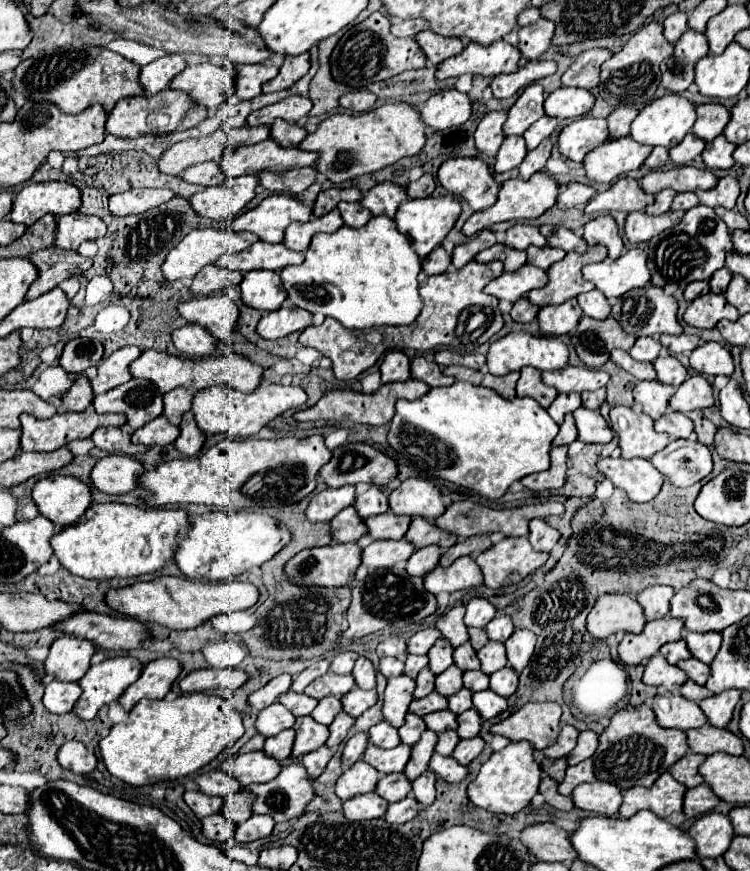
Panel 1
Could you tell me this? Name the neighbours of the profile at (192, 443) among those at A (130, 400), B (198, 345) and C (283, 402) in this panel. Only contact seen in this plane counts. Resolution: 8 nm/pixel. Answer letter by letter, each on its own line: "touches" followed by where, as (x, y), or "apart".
A: apart
B: apart
C: touches (196, 423)

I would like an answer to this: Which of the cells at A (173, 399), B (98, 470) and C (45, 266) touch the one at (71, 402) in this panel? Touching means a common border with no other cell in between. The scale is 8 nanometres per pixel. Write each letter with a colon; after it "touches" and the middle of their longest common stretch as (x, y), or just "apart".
A: apart
B: apart
C: apart

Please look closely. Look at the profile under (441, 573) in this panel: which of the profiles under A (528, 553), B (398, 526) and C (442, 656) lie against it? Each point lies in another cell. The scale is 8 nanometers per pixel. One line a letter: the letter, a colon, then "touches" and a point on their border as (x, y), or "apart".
A: touches (479, 568)
B: apart
C: apart

